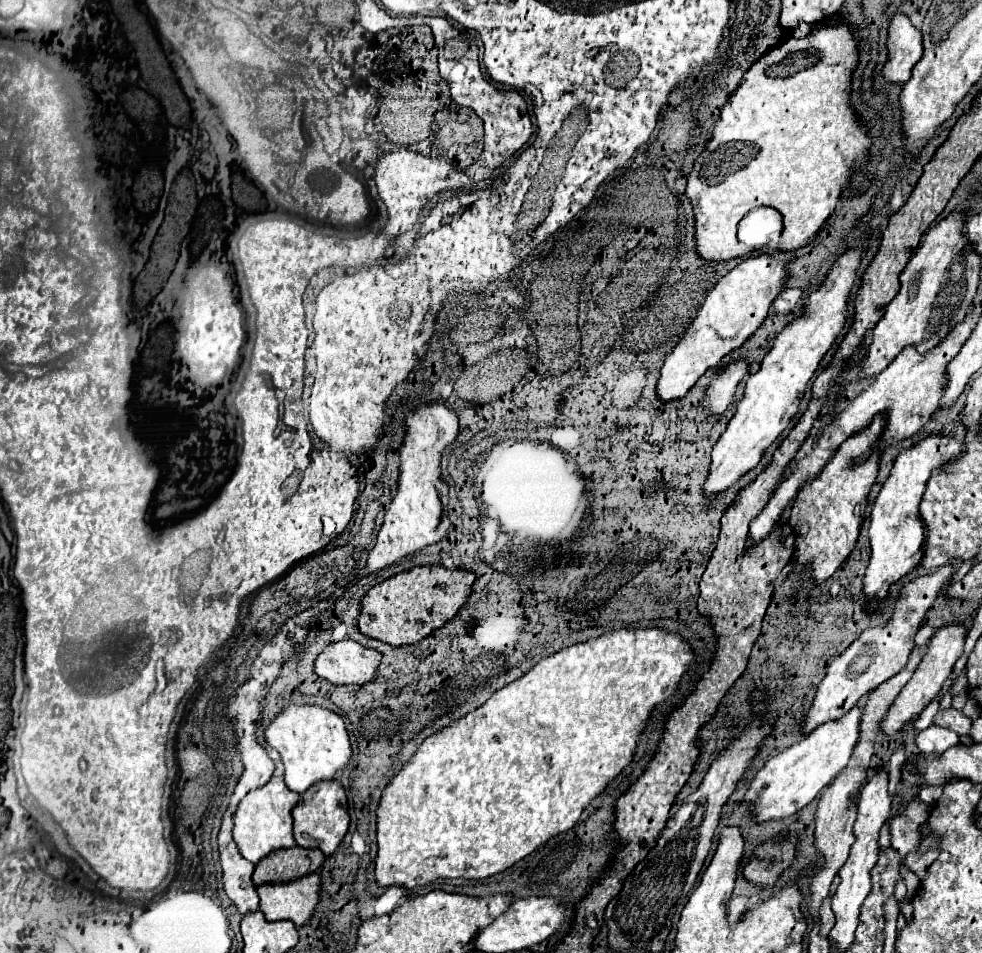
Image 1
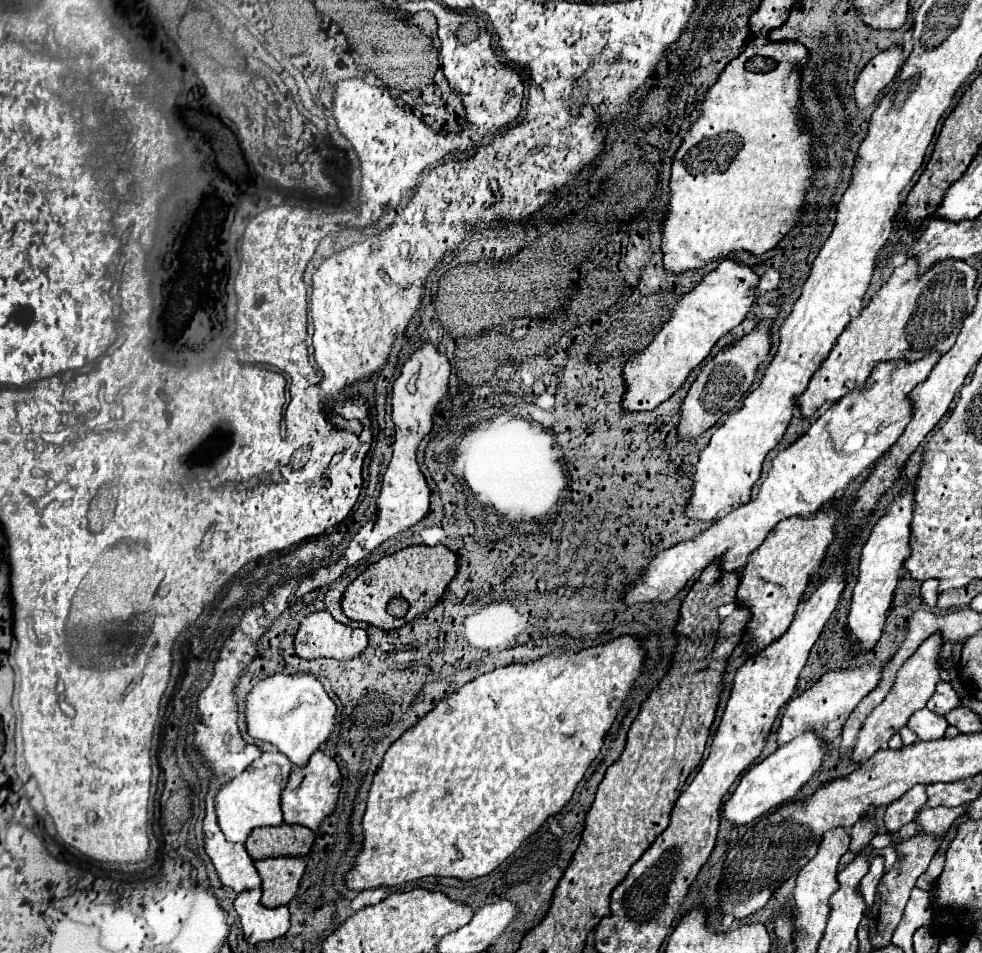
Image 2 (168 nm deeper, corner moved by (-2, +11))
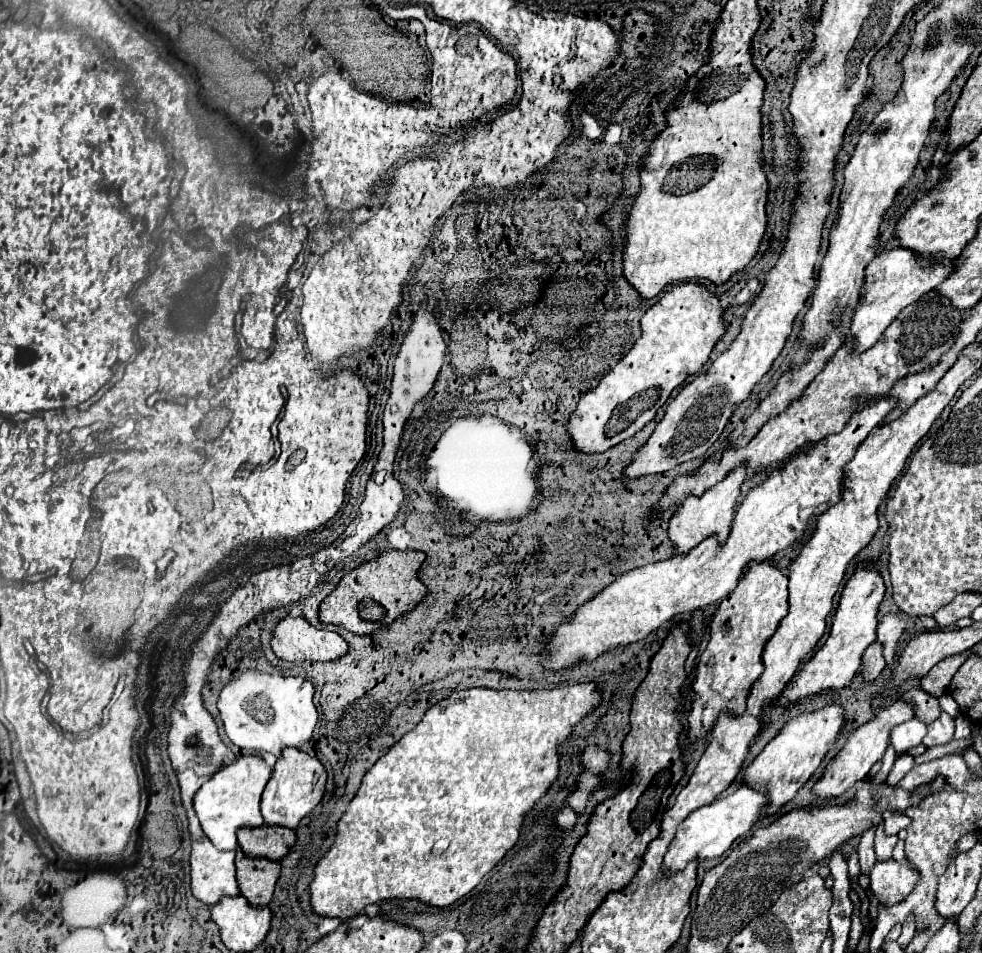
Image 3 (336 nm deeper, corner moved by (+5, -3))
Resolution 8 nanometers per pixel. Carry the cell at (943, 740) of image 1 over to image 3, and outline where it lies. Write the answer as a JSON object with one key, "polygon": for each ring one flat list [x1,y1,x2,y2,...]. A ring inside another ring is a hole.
{"polygon":[[919,719,905,721,891,731,891,745,895,747,897,753,905,753,911,747,921,745,925,733,927,733,927,725,921,723]]}

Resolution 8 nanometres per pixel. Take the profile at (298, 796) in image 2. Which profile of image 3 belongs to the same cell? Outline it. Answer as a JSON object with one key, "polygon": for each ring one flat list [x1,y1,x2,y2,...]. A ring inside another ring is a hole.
{"polygon":[[287,747,283,757,277,759,273,767,273,775,263,791,261,801,261,813,267,825,279,825,287,829,297,829,299,823,323,801,325,795,325,783,327,783,327,771,319,763,319,759]]}

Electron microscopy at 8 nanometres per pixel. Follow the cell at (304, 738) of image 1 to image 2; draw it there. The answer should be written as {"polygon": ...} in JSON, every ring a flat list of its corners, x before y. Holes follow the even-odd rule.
{"polygon":[[274,673,260,679,246,695,246,727,250,737,278,747,296,767,308,763,308,757,328,741,334,727,336,705,326,695,322,683,308,673]]}

